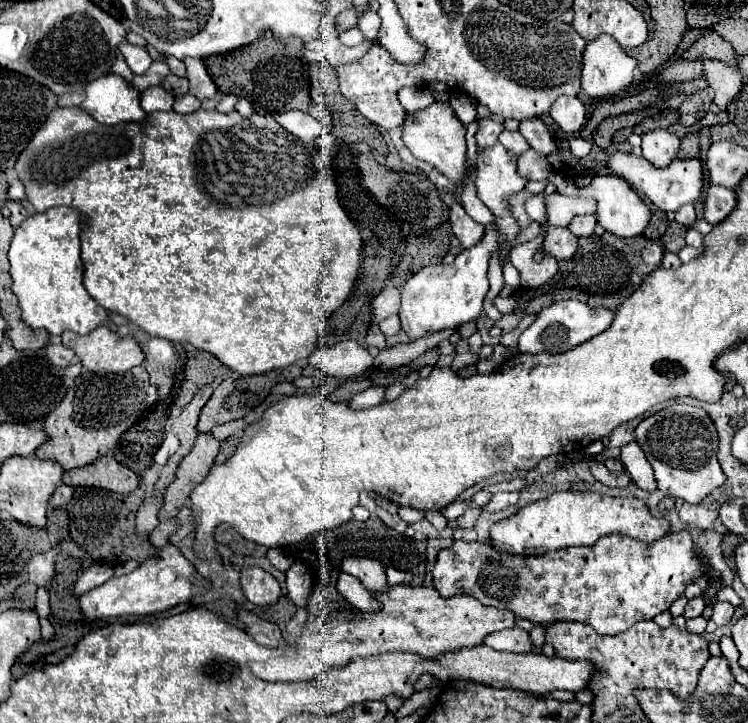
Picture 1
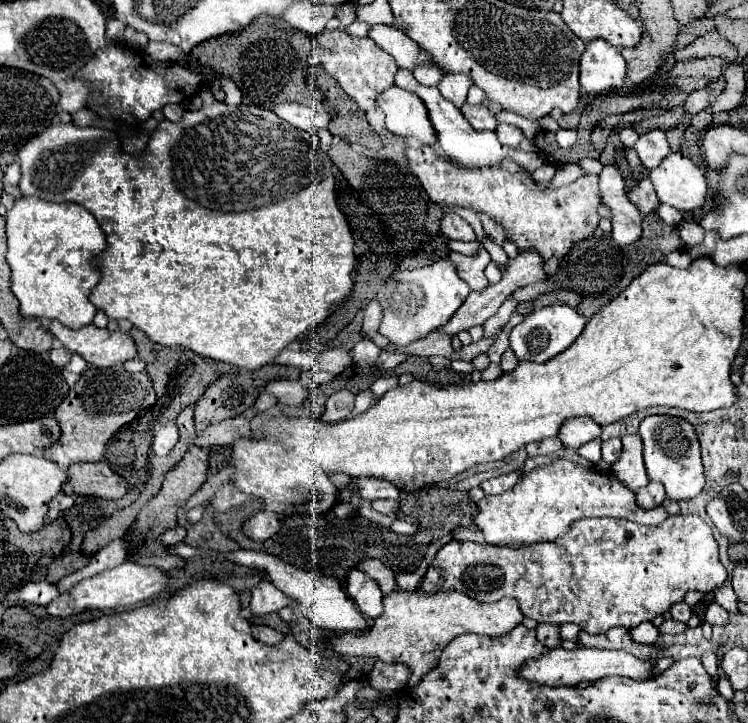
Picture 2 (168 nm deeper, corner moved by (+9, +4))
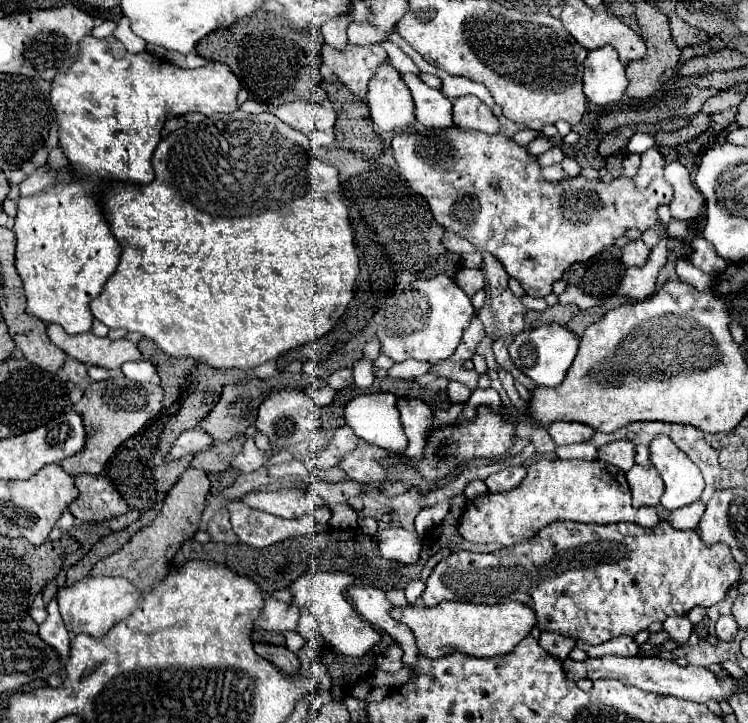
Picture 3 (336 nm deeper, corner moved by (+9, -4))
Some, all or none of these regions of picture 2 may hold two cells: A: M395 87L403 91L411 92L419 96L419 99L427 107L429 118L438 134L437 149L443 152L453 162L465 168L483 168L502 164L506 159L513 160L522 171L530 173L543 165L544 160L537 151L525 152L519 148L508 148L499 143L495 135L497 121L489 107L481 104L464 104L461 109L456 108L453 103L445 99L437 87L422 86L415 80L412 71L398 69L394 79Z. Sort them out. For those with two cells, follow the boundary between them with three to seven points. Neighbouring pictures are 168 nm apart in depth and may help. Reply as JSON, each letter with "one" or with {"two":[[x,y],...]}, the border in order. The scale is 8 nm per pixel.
{"A":{"two":[[460,109],[462,116],[477,131],[486,129],[493,131]]}}

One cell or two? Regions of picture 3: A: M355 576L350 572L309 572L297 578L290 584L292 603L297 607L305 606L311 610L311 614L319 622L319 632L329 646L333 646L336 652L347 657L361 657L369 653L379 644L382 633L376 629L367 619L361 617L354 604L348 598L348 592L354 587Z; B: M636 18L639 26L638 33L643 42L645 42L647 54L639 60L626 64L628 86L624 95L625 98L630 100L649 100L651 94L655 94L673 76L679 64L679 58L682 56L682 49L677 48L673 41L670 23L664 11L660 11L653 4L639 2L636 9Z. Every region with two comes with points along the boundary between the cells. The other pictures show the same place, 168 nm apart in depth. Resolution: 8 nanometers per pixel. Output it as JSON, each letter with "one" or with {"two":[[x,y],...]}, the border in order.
{"A":"one","B":"one"}

